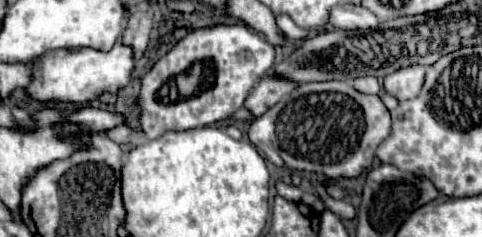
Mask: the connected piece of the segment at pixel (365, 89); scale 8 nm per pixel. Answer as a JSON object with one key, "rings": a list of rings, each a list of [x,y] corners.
{"rings":[[[359,77],[359,79],[353,81],[353,85],[361,93],[379,93],[381,91],[381,85],[379,85],[377,77]]]}

